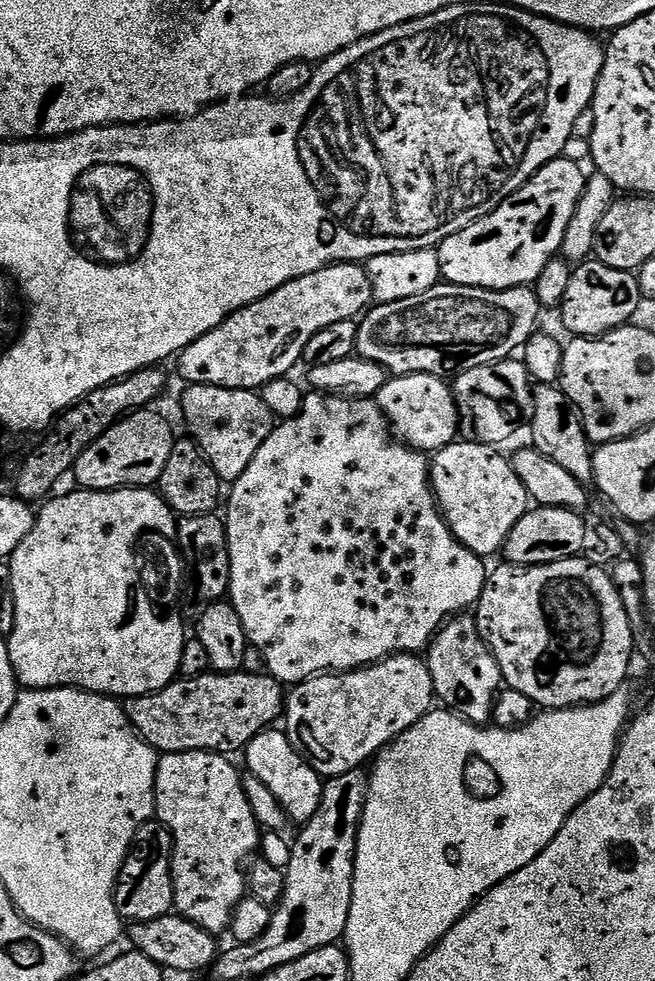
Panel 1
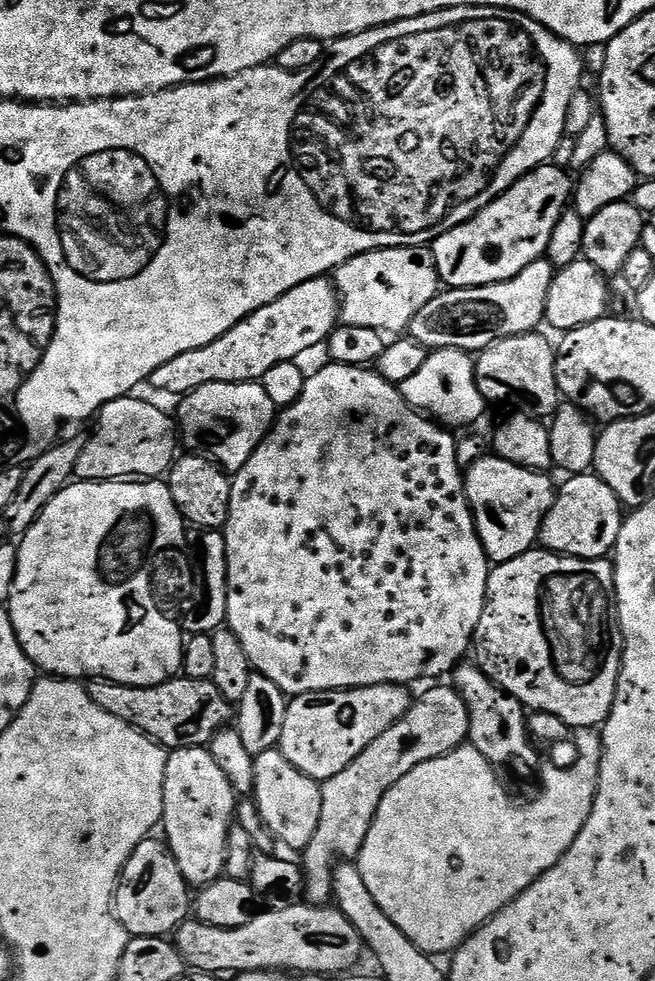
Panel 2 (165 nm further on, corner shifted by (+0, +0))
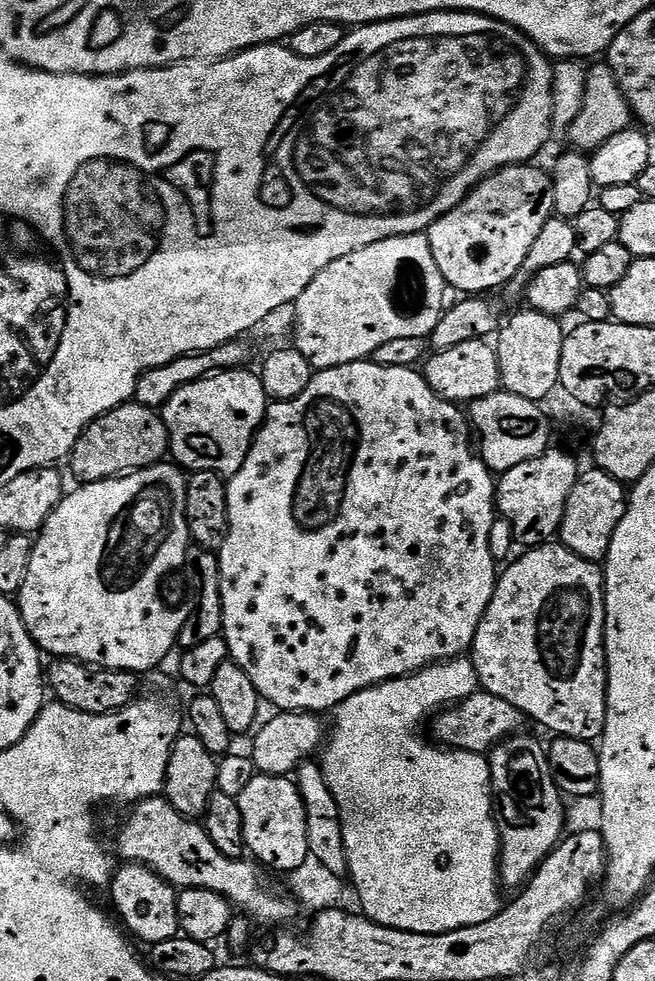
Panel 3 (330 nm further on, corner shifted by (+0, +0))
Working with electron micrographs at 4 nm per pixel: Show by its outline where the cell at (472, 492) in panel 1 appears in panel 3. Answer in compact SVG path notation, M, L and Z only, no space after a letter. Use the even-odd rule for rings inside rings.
M549 450L538 458L530 458L522 462L522 466L514 466L514 470L503 472L496 485L496 506L502 519L510 522L516 535L517 545L525 544L523 547L531 550L549 543L559 533L560 523L566 514L566 502L574 490L581 471L581 465L576 465L576 460L570 453Z

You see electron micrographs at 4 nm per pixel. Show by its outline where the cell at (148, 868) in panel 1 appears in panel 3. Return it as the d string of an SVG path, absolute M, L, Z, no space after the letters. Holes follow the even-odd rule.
M128 862L120 867L115 869L110 885L112 904L120 915L119 923L125 929L128 927L127 931L133 937L136 935L145 946L177 939L181 935L180 919L176 909L177 889L162 879L157 872L142 864Z

